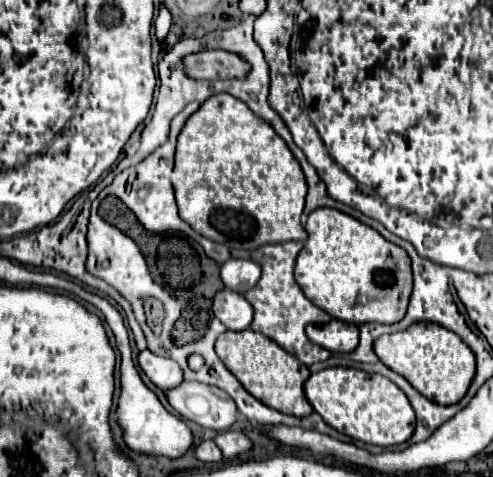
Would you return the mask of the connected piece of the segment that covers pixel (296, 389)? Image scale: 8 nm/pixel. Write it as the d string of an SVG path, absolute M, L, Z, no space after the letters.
M228 330L216 340L216 354L224 362L224 366L238 378L238 382L262 404L292 416L308 416L314 412L302 390L304 382L310 376L310 370L300 360L296 360L296 356L288 354L284 348L274 344L274 340L252 330Z

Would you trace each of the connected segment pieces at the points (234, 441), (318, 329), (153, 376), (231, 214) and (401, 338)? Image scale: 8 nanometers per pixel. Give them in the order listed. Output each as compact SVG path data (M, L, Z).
M234 430L220 432L212 440L216 442L216 446L220 448L224 458L234 458L234 456L244 454L244 452L248 452L252 448L252 442L242 432L234 432Z
M330 320L328 324L308 324L306 336L330 352L352 352L358 344L358 326L342 320Z
M142 350L138 354L138 364L142 368L142 372L158 386L158 388L174 388L182 382L182 368L170 360L170 358L162 358L152 354L150 350Z
M230 94L210 96L186 120L178 136L172 184L180 218L188 222L198 234L214 242L222 242L228 248L256 250L264 244L306 240L306 230L300 222L306 198L306 180L298 160L266 120L252 114L252 110L242 100L236 100Z
M416 322L408 330L384 334L374 342L374 352L388 368L404 376L422 396L440 406L450 406L464 398L476 368L476 356L462 338L434 322Z

